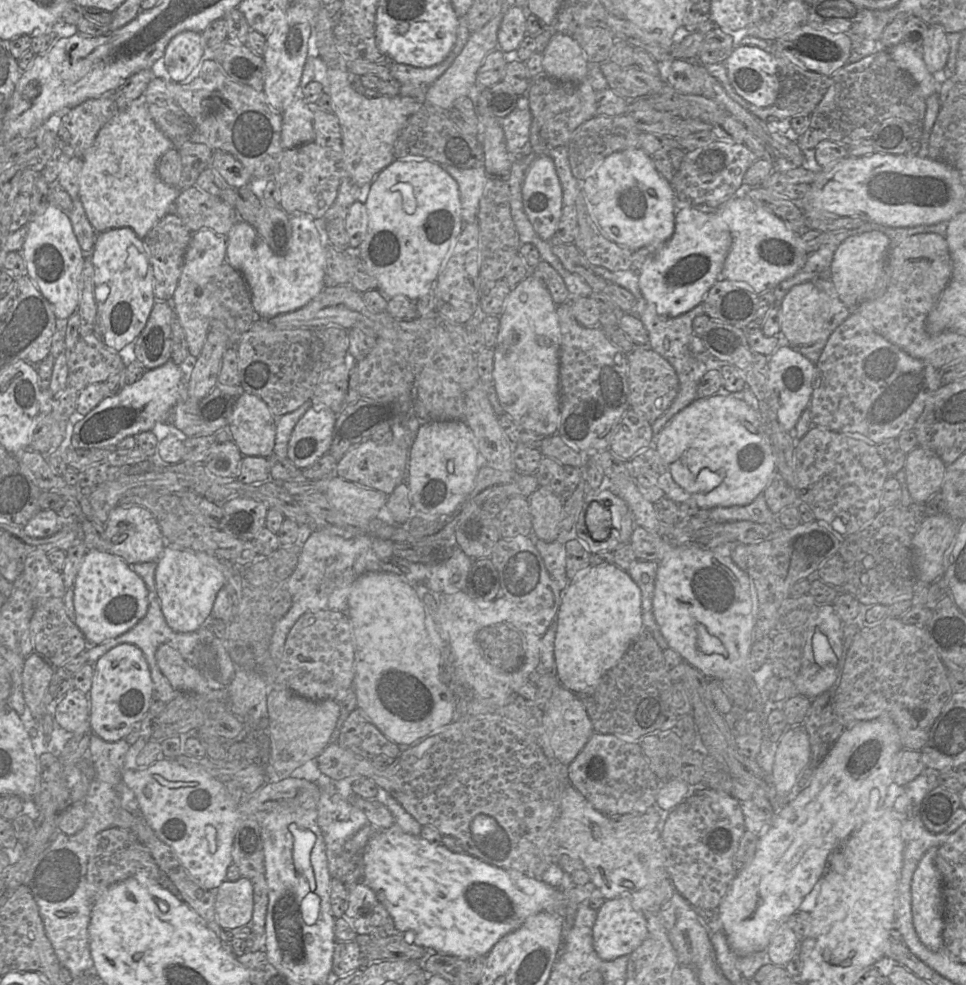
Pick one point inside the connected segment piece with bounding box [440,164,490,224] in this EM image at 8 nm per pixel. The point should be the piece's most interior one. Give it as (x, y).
(471, 182)

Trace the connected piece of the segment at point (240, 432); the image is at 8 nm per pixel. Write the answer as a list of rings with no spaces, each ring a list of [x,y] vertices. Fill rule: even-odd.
[[[243,392],[234,404],[228,424],[243,456],[269,457],[273,454],[276,419],[259,396]]]

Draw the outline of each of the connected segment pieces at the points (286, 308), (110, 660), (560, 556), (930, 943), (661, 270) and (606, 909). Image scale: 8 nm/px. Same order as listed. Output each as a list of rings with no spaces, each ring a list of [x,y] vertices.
[[[306,214],[290,215],[291,248],[285,255],[277,255],[248,222],[238,220],[227,238],[226,261],[244,277],[258,317],[271,319],[279,314],[300,309],[313,300],[325,287],[325,245],[313,218]]]
[[[122,643],[102,655],[93,665],[92,687],[87,693],[89,725],[93,733],[103,740],[116,742],[124,739],[131,726],[141,722],[150,709],[154,685],[149,664],[138,646]]]
[[[534,534],[531,535],[531,538],[544,561],[547,571],[563,594],[570,581],[566,575],[565,546],[558,540],[546,542],[537,538]]]
[[[938,847],[925,852],[911,885],[913,924],[921,942],[932,951],[943,948],[942,880],[936,865],[937,854]]]
[[[684,207],[675,216],[672,236],[647,256],[638,273],[644,298],[663,316],[677,317],[690,311],[721,277],[731,243],[729,227],[715,209]]]
[[[627,898],[605,900],[597,910],[593,926],[593,946],[603,960],[614,960],[619,956],[629,956],[647,937],[648,921],[644,913],[636,910]]]

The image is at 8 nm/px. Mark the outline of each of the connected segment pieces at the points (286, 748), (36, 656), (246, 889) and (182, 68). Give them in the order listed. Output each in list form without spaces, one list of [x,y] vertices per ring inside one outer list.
[[[278,686],[268,695],[267,706],[270,738],[267,781],[276,782],[290,777],[306,762],[316,760],[331,742],[340,716],[340,705],[332,700],[312,701],[285,686]]]
[[[32,652],[24,659],[24,697],[35,720],[41,718],[41,702],[56,670],[57,666],[37,652]]]
[[[241,876],[236,881],[225,880],[214,895],[215,916],[222,928],[241,927],[252,920],[254,890],[250,879]]]
[[[185,31],[176,35],[162,57],[170,81],[185,83],[191,79],[210,51],[205,46],[202,33]]]

